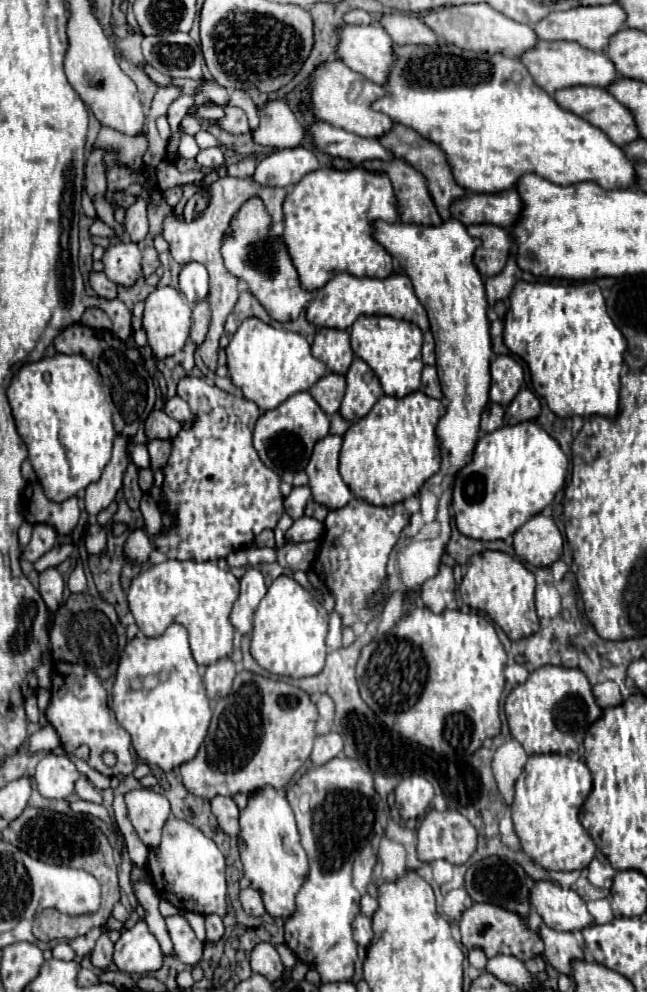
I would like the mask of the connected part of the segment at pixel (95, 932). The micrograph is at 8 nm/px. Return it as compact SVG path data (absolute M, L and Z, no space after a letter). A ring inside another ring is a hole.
M92 928L88 934L84 934L84 936L80 936L80 938L74 938L74 940L68 940L68 944L72 946L72 950L74 950L76 954L86 956L86 954L92 952L92 948L94 948L96 940L100 938L100 934L102 934L102 928Z

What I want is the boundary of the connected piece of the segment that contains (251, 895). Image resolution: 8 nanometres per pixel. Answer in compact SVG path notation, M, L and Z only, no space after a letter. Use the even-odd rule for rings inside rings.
M246 888L246 890L240 890L240 902L242 902L242 908L246 914L250 916L262 916L266 910L264 910L264 904L262 904L262 896L258 890L254 888Z

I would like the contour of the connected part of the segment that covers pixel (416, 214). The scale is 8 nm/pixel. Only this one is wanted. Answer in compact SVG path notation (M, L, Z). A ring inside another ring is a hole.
M334 158L332 160L332 168L336 170L350 170L350 168L366 168L370 172L386 172L394 184L394 196L396 196L396 202L398 202L398 214L400 214L400 222L414 222L414 224L440 224L442 218L438 216L436 208L434 208L434 202L428 194L428 188L426 188L426 180L424 176L414 170L410 164L404 164L404 160L364 160L360 164L352 164L344 158Z

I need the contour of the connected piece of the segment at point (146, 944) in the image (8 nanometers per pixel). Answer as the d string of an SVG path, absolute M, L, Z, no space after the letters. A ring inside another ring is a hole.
M140 904L135 909L139 920L134 928L124 930L114 948L114 964L126 974L146 974L160 970L164 964L164 952L156 936L148 930L144 909Z

